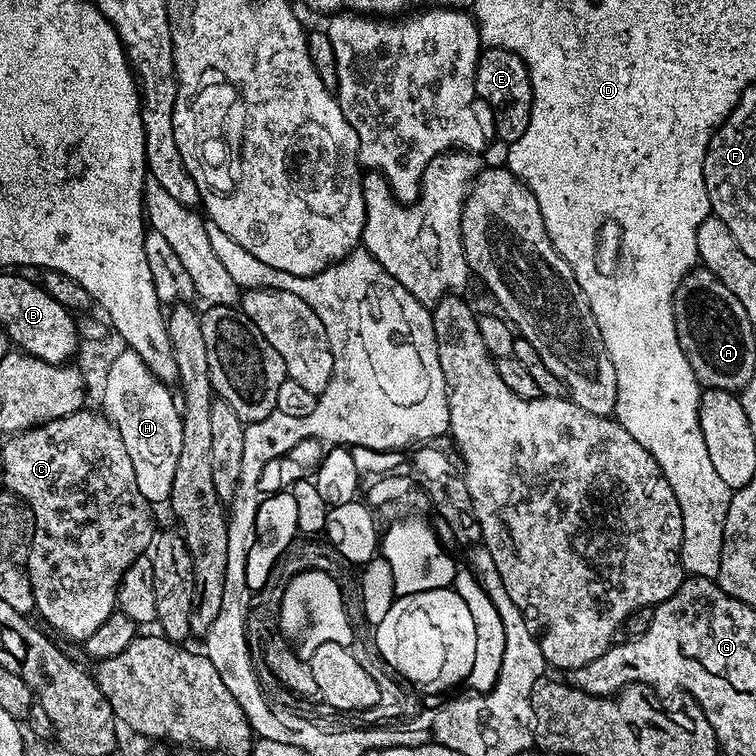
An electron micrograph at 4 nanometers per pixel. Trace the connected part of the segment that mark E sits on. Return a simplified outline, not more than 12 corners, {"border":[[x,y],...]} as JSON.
{"border":[[484,48],[476,95],[505,145],[526,134],[532,83],[522,57]]}

